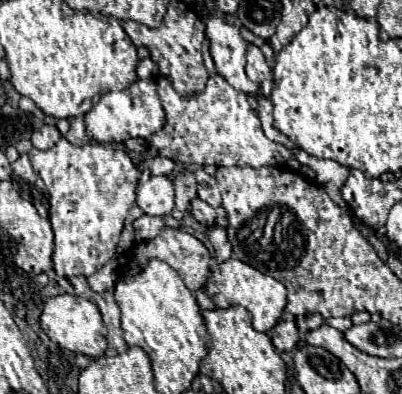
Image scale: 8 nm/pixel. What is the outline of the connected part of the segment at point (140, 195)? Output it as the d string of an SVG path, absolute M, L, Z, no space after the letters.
M151 177L137 189L137 205L147 215L169 215L175 205L173 183L169 177Z

